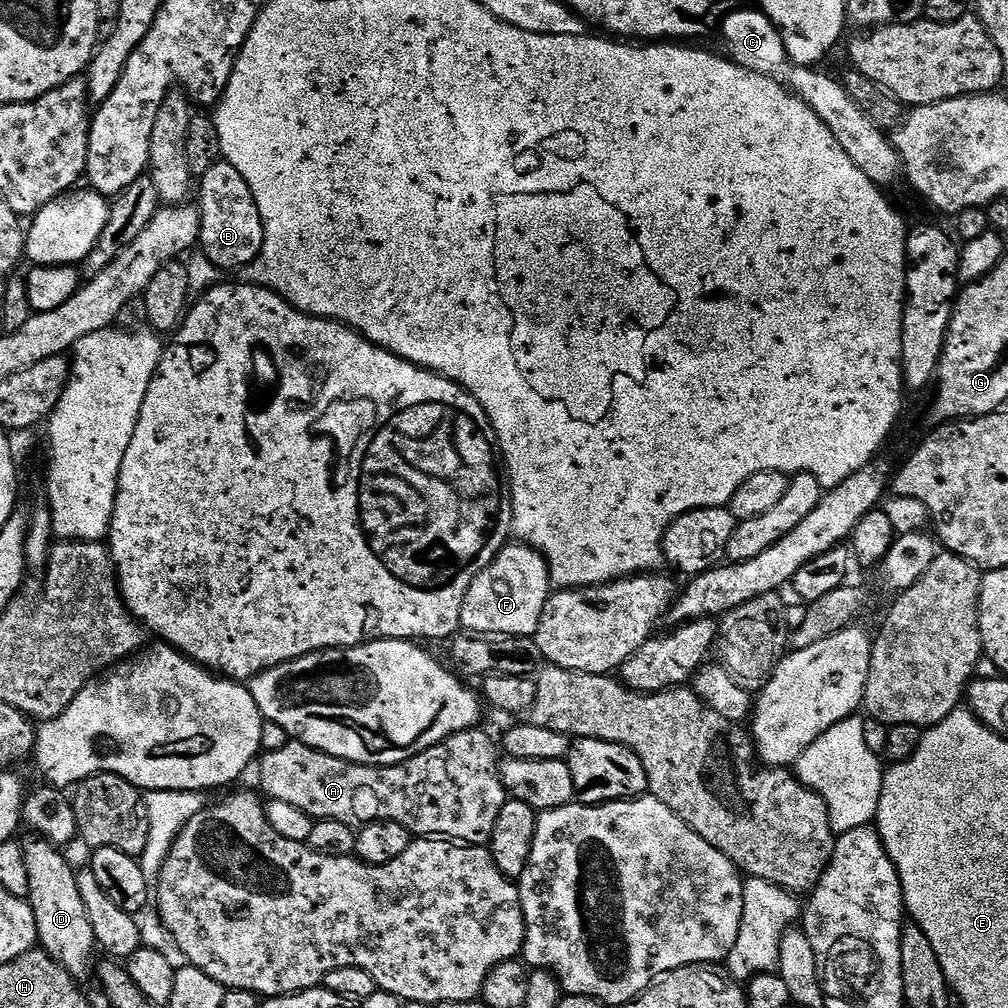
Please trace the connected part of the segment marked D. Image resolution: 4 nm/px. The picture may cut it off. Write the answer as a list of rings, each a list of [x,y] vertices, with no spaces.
[[[43,838],[23,841],[26,875],[30,877],[30,890],[26,897],[36,919],[39,947],[56,959],[71,976],[83,978],[92,964],[92,948],[97,947],[94,930],[88,921],[82,894],[78,894],[77,869],[66,862],[63,851]]]

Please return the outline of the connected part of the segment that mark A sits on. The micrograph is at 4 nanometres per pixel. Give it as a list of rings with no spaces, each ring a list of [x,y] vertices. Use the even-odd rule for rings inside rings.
[[[480,731],[456,732],[438,746],[401,764],[391,764],[388,768],[374,764],[351,764],[318,748],[289,742],[281,749],[264,752],[259,757],[260,784],[268,800],[296,806],[313,821],[337,820],[343,824],[363,826],[389,820],[404,826],[416,838],[447,838],[465,846],[484,846],[492,839],[494,822],[498,820],[498,810],[502,810],[506,793],[504,783],[500,781],[500,764],[496,760],[497,745],[492,745],[491,738]]]

